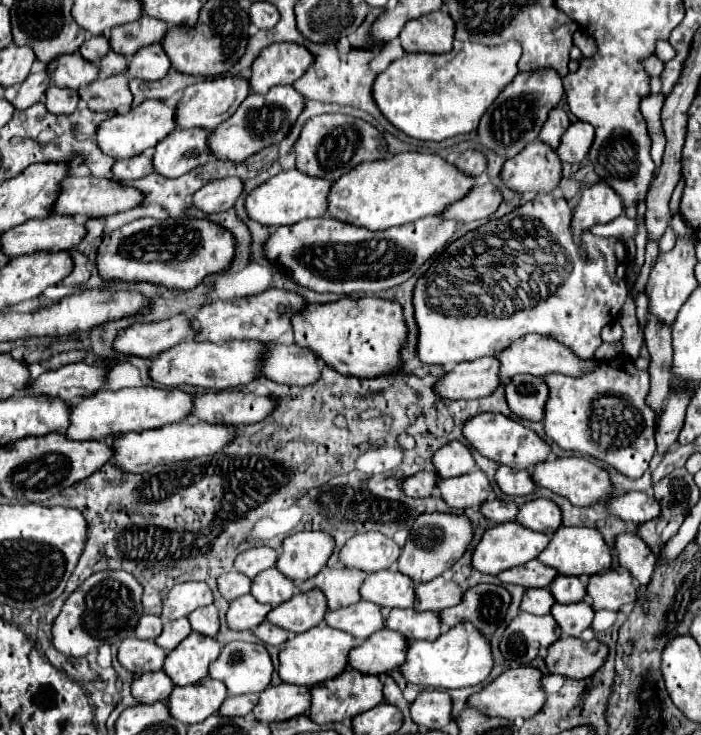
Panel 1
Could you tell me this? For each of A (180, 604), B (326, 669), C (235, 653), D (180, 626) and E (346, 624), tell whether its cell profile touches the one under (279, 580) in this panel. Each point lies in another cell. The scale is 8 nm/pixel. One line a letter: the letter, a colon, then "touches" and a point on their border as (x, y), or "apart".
A: apart
B: apart
C: apart
D: apart
E: apart

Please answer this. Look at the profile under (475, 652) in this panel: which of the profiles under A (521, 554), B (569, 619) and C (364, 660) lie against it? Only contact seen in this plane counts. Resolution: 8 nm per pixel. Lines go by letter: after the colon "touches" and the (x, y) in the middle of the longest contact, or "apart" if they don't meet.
A: apart
B: apart
C: touches (406, 655)

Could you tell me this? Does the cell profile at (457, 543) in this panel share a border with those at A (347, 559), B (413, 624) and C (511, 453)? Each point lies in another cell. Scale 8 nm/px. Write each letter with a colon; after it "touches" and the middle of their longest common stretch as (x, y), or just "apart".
A: touches (399, 556)
B: apart
C: apart

